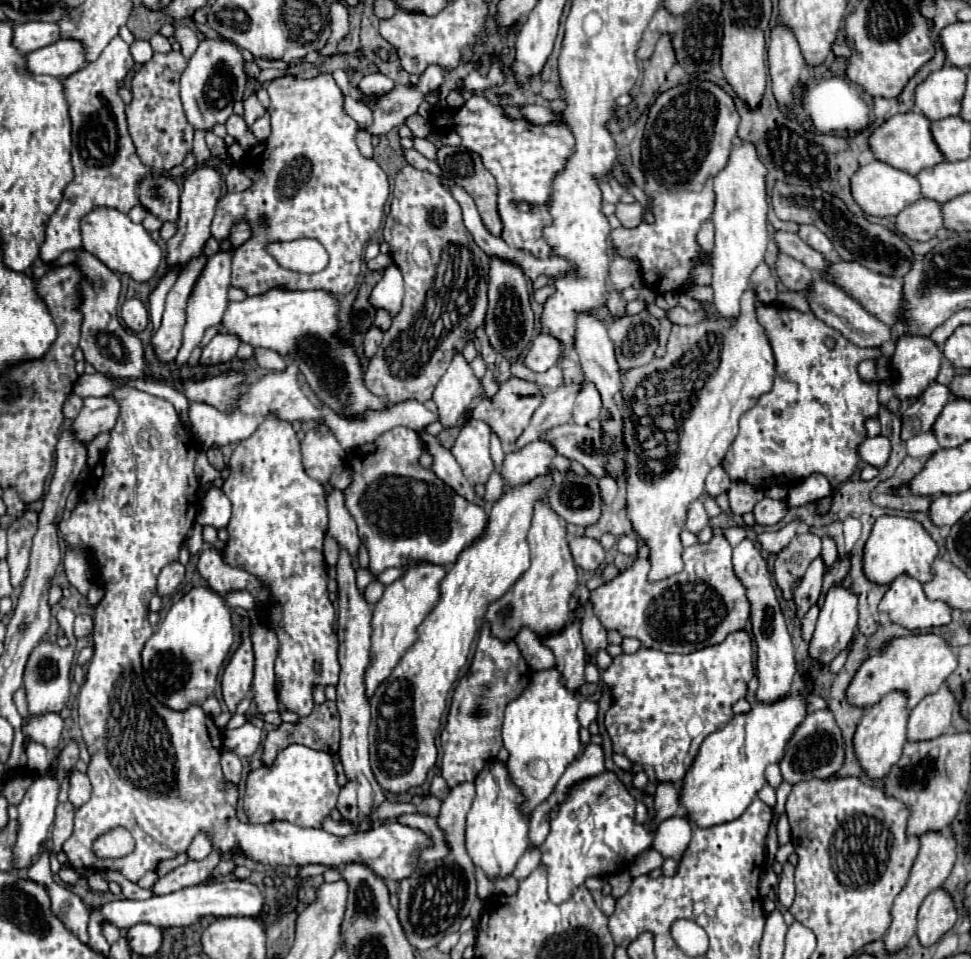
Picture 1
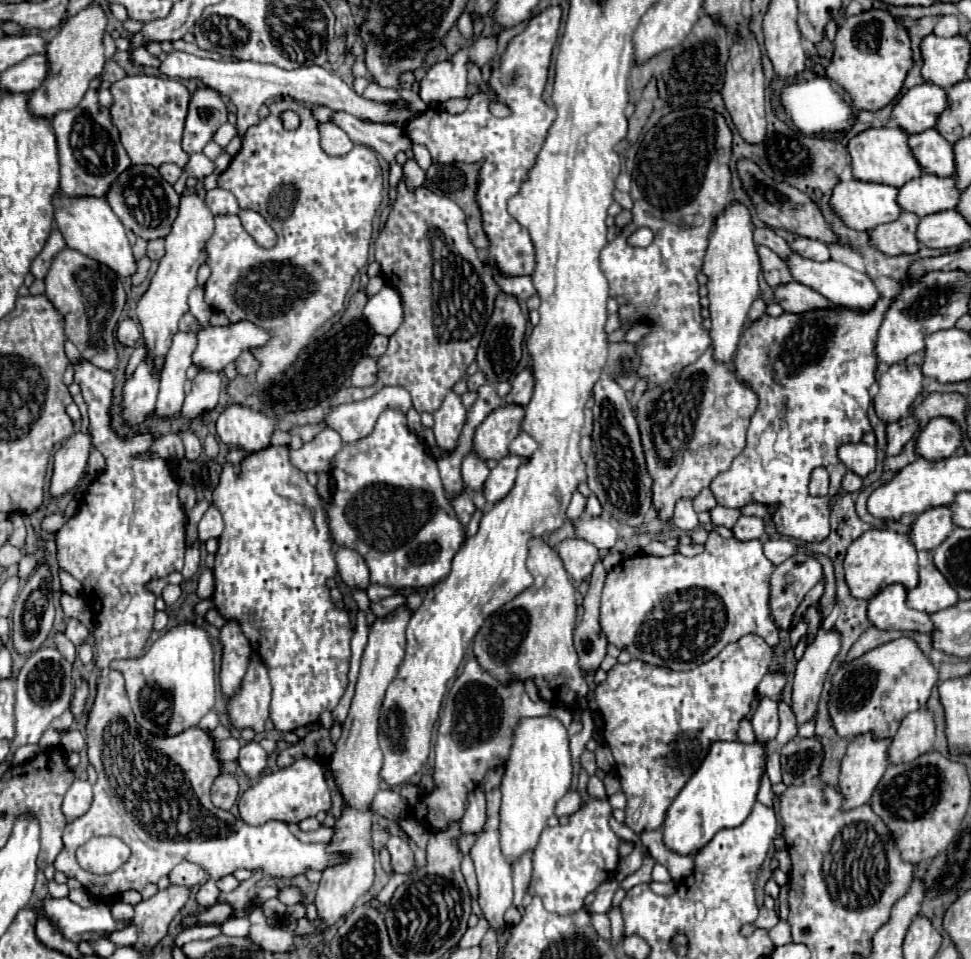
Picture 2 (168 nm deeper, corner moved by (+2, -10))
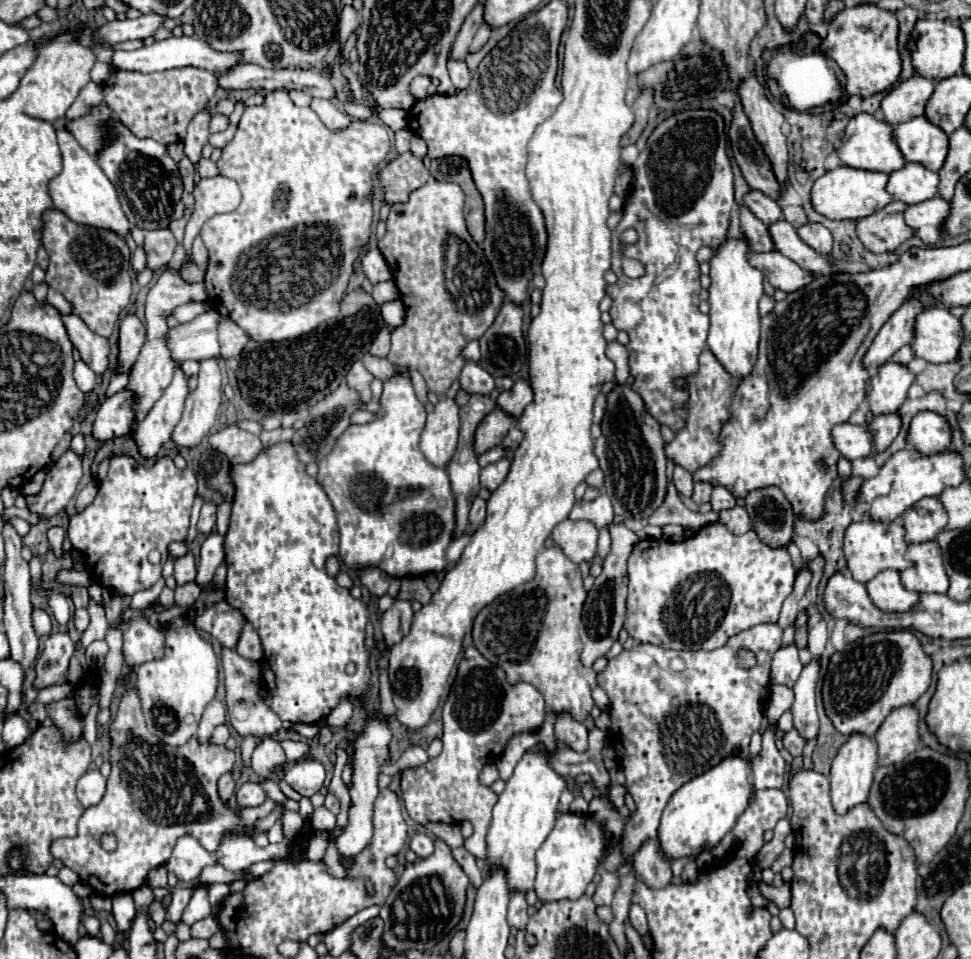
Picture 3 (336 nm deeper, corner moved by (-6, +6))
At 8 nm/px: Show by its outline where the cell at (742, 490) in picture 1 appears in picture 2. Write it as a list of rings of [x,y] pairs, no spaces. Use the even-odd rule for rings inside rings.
[[[715,506],[711,510],[711,520],[715,526],[727,526],[733,528],[733,524],[737,522],[737,518],[741,516],[739,508],[725,508],[725,506]]]

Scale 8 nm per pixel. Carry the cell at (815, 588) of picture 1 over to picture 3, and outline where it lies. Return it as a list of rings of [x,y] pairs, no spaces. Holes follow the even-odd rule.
[[[785,646],[775,652],[771,662],[771,684],[785,684],[793,686],[803,670],[803,664],[799,662],[799,654],[795,646]]]

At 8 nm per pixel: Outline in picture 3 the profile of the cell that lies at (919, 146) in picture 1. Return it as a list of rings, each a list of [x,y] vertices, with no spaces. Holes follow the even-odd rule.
[[[857,114],[857,116],[853,116],[849,120],[849,124],[845,128],[843,144],[837,148],[837,156],[839,156],[839,160],[845,166],[891,174],[893,170],[899,170],[899,168],[905,166],[903,154],[899,152],[897,144],[893,142],[893,134],[891,132],[893,132],[893,128],[887,122],[877,120],[873,114]]]

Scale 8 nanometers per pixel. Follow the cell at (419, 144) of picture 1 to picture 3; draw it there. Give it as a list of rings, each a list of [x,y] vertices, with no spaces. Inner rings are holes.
[[[405,152],[379,170],[379,180],[383,186],[383,202],[389,206],[403,204],[413,190],[429,180],[429,170],[411,152]]]

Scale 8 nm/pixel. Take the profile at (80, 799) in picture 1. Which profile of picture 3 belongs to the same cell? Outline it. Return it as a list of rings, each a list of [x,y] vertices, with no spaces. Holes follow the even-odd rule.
[[[91,770],[77,782],[77,798],[85,808],[97,806],[105,794],[105,778],[99,770]]]

